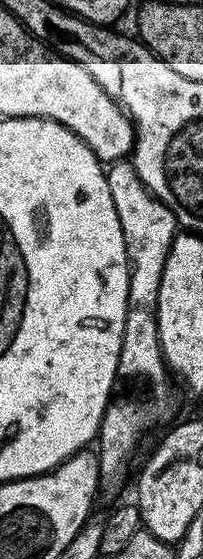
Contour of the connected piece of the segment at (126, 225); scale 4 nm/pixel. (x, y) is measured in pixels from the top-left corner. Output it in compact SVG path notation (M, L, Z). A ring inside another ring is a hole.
M134 161L112 162L106 167L106 172L109 193L113 195L113 208L117 208L117 216L121 220L121 232L125 236L131 275L125 332L121 344L119 367L115 373L118 397L103 413L97 435L99 484L104 491L115 490L122 484L123 473L127 470L127 461L130 460L135 445L142 440L143 433L154 428L155 418L171 418L175 414L175 394L171 391L172 379L169 377L167 362L163 358L163 349L159 343L157 311L165 260L169 256L177 233L173 212L147 191L141 176L137 176Z

